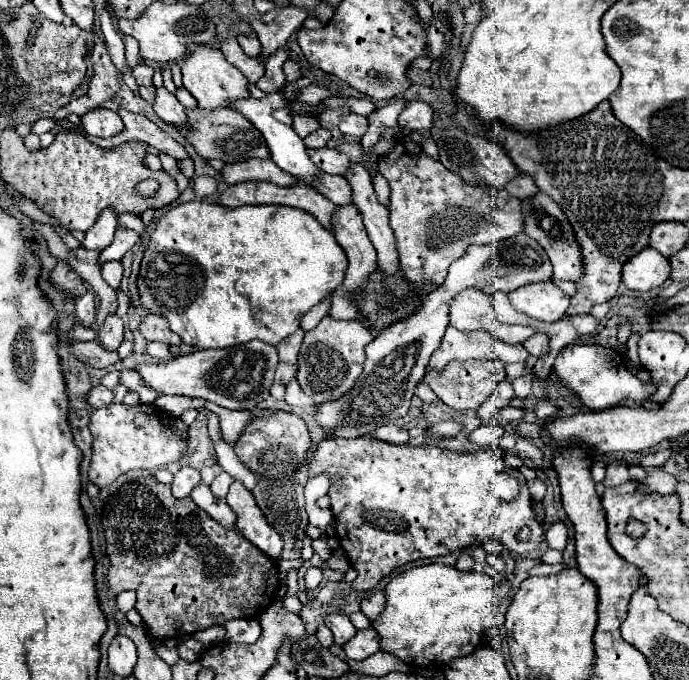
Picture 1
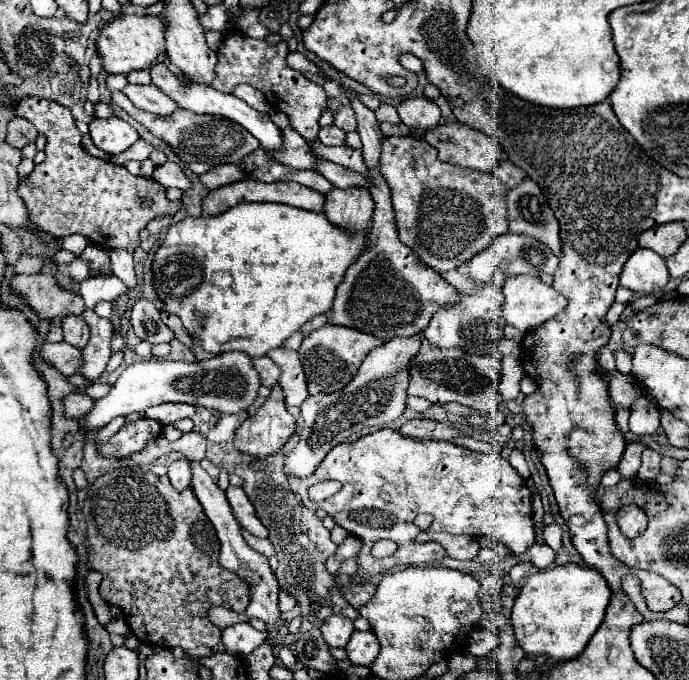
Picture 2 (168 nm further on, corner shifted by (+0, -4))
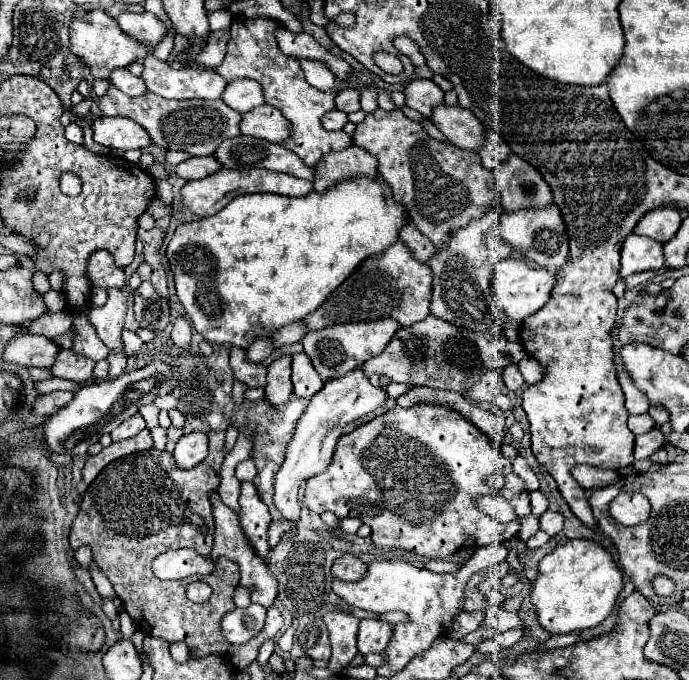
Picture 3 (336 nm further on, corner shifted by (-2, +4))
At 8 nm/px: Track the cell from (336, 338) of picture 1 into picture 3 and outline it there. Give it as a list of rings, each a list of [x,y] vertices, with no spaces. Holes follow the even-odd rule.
[[[391,317],[377,319],[377,321],[361,321],[361,323],[339,323],[339,325],[325,327],[321,331],[309,331],[301,339],[301,343],[315,371],[321,375],[321,379],[329,379],[329,377],[339,379],[345,373],[357,369],[361,361],[367,361],[369,357],[375,357],[377,353],[381,353],[397,329],[399,329],[399,323],[393,321]]]

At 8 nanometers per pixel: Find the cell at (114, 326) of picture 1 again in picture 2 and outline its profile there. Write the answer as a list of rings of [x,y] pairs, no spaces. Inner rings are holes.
[[[87,309],[83,313],[83,319],[87,321],[87,325],[91,329],[91,339],[83,349],[83,361],[85,363],[83,363],[79,373],[85,379],[95,381],[105,371],[105,367],[111,359],[111,339],[113,339],[115,327],[109,319],[95,315],[93,309]]]

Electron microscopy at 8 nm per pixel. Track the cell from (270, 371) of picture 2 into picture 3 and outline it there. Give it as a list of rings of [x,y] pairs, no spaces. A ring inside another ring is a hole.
[[[233,347],[231,349],[231,369],[237,381],[245,383],[247,387],[265,387],[267,385],[267,367],[261,363],[249,363],[245,361],[245,351]]]

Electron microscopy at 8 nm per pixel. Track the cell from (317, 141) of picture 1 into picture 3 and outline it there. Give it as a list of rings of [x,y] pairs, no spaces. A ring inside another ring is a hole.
[[[331,109],[329,113],[325,113],[325,115],[321,117],[321,123],[323,123],[323,127],[329,129],[329,131],[339,131],[339,129],[343,129],[343,125],[347,123],[347,115],[345,115],[343,111],[339,111],[339,109]]]

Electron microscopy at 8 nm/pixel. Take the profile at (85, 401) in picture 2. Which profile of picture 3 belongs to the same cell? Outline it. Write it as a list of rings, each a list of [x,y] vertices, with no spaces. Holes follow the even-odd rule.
[[[53,391],[47,395],[39,395],[33,401],[31,411],[39,417],[49,417],[49,413],[53,413],[53,409],[61,409],[61,405],[67,405],[69,397],[73,397],[71,391]]]

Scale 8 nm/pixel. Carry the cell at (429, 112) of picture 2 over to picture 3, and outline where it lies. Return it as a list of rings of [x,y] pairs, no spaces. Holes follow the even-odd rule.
[[[413,79],[407,87],[405,87],[405,97],[407,97],[407,105],[419,113],[423,113],[425,117],[431,115],[433,105],[443,103],[443,91],[431,81],[431,79]]]

